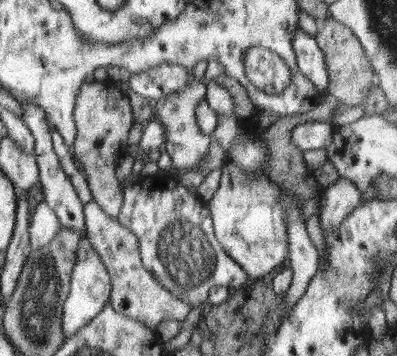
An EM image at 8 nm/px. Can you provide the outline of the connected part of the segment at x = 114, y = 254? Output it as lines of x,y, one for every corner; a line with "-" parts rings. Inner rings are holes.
95,201
85,204
85,215
86,236
99,251
100,258
106,264
106,270
110,272
112,279
110,302
114,310
128,318
137,319
151,329
157,328
165,319
183,322
193,306
176,298
146,268
143,268
145,264
141,264
141,248
138,246
136,236
118,221
118,217
108,215

